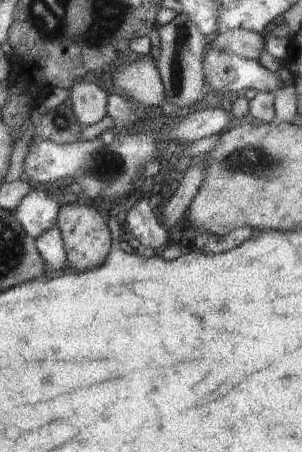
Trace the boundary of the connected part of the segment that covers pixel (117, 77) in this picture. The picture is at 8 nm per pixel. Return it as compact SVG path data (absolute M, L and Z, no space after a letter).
M150 53L123 63L111 79L111 86L119 87L147 111L160 110L165 104L163 80Z

